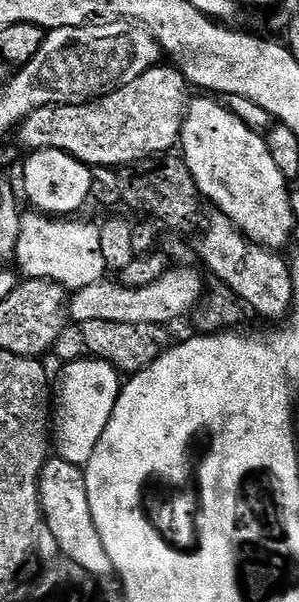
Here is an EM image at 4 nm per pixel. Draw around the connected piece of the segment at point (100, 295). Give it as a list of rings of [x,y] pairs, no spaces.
[[[169,268],[158,280],[154,280],[154,284],[146,284],[146,288],[126,288],[119,280],[90,284],[69,297],[68,317],[76,324],[90,320],[110,320],[110,324],[158,324],[165,328],[171,327],[171,322],[187,314],[189,317],[206,294],[205,275],[199,269],[188,269],[192,268]]]

